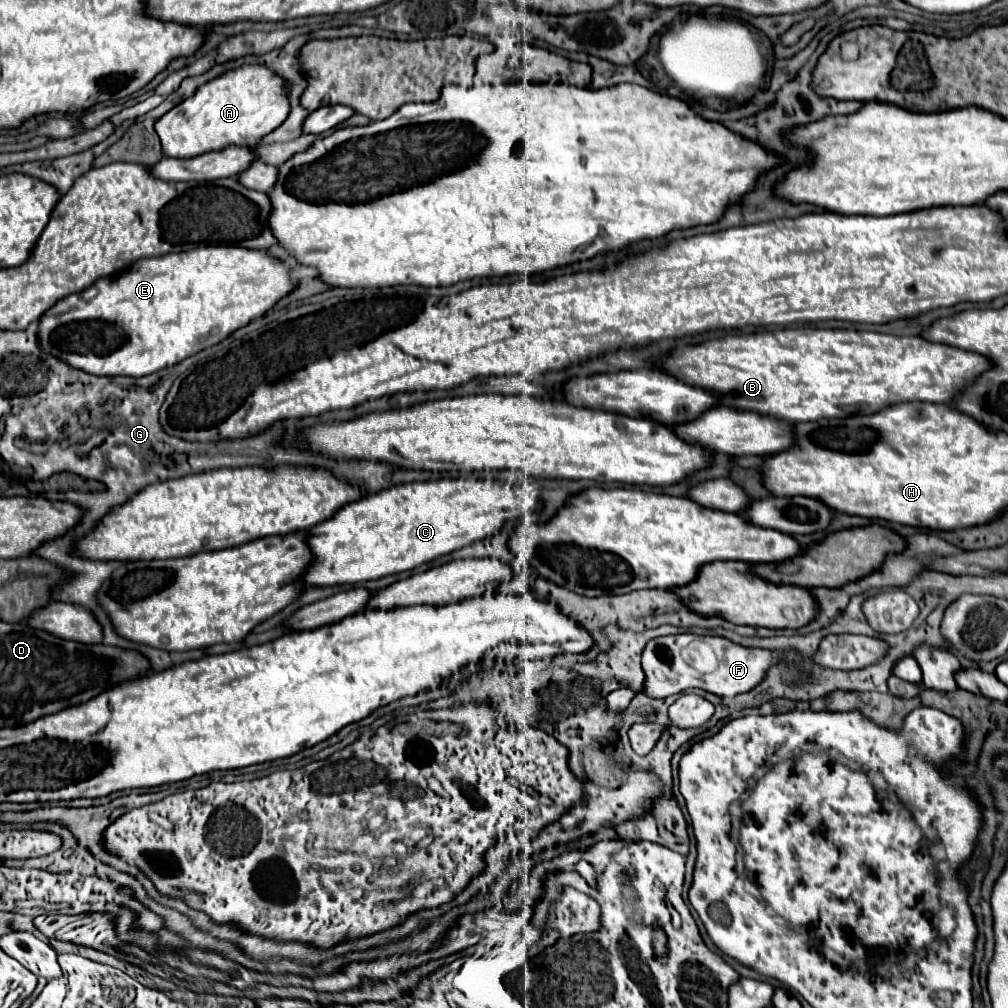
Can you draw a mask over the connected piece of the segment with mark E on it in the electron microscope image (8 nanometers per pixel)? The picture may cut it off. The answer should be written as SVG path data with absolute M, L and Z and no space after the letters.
M196 247L192 251L168 253L156 259L140 259L128 271L98 279L92 287L68 295L48 309L40 319L40 345L72 367L92 375L142 377L164 367L178 365L186 357L224 341L236 329L242 329L252 319L262 317L296 287L298 283L292 281L290 269L282 259L266 251L252 251L244 247Z

